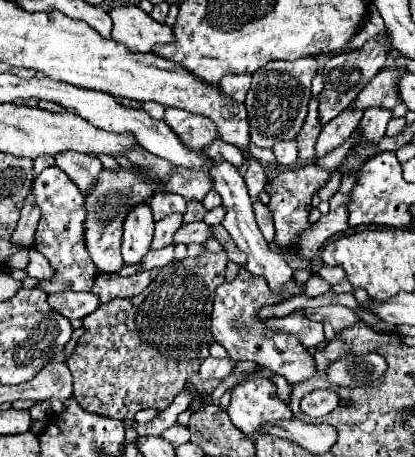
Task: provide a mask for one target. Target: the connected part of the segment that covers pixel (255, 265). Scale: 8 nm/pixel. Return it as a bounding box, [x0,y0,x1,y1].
[211,161,293,293]

